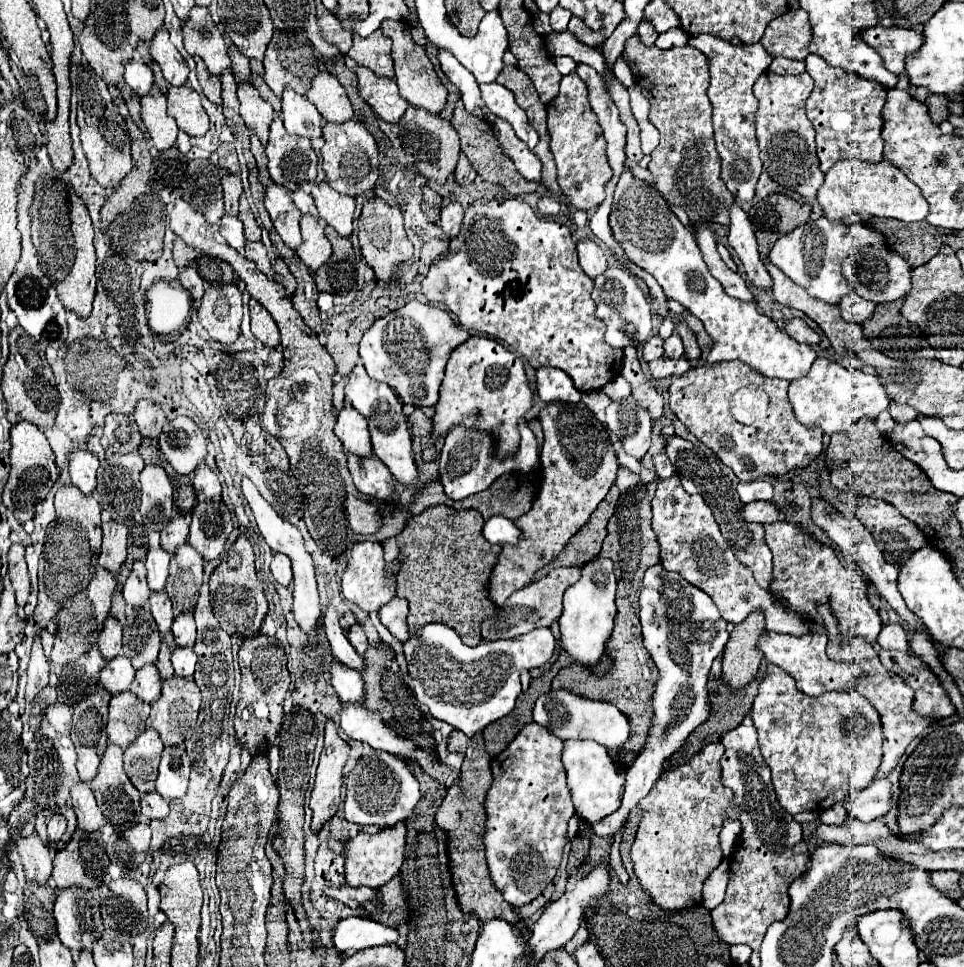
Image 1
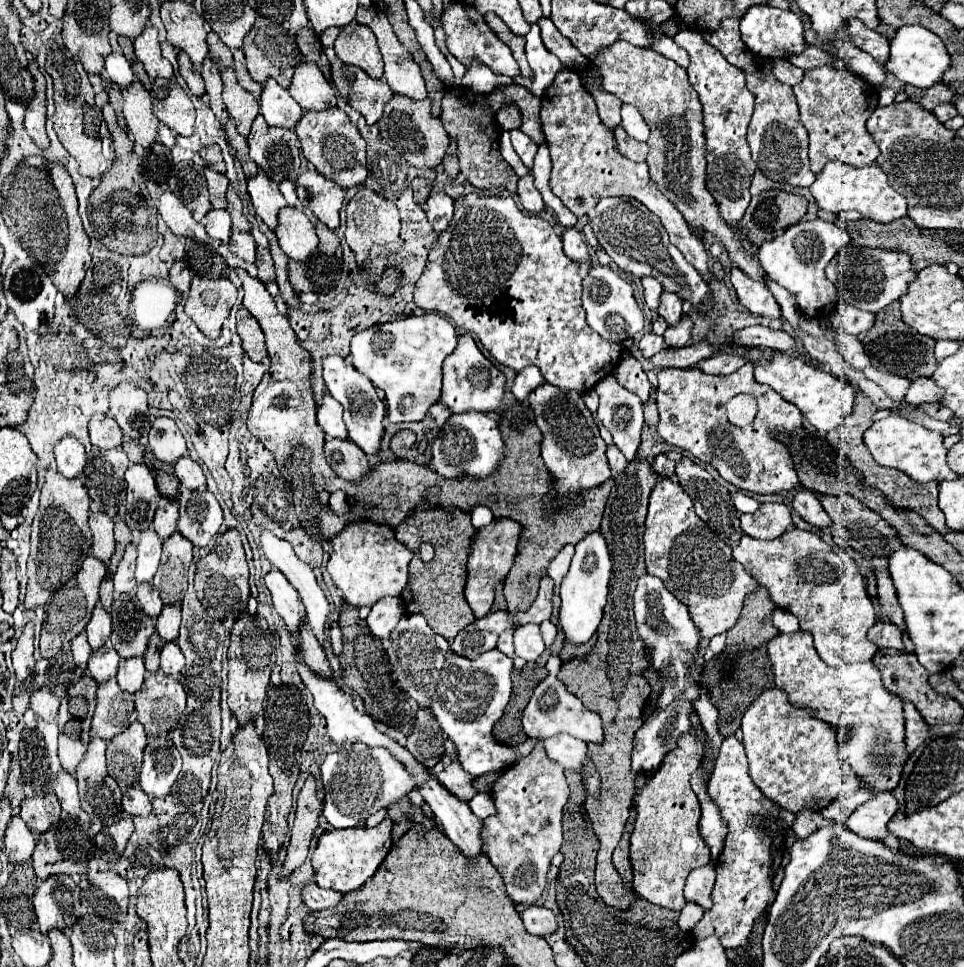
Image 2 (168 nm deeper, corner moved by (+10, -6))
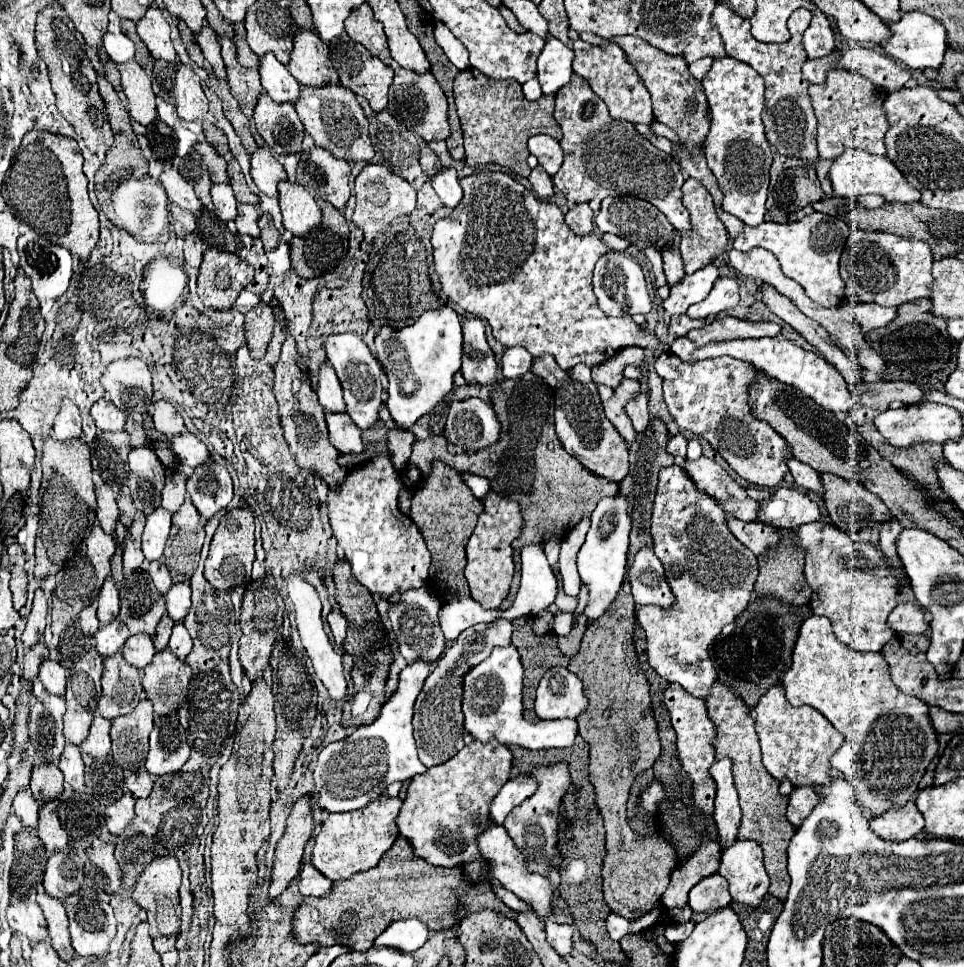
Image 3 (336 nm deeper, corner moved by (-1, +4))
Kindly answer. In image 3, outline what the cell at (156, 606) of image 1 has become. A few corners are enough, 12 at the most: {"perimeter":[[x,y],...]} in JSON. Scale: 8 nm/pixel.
{"perimeter":[[151,562],[149,572],[155,588],[165,596],[171,576],[163,562]]}

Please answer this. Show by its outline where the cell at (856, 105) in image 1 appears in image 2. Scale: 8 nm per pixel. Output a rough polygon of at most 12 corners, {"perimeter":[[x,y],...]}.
{"perimeter":[[844,68],[794,86],[810,170],[876,162],[878,96]]}

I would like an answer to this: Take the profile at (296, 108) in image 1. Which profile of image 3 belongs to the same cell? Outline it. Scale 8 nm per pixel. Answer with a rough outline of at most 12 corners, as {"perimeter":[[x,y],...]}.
{"perimeter":[[273,54],[261,58],[265,92],[277,104],[295,104],[301,84]]}

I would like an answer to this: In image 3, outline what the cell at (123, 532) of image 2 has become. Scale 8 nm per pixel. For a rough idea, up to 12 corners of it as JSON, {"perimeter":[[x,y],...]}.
{"perimeter":[[127,488],[119,492],[119,520],[129,528],[135,516],[135,506]]}

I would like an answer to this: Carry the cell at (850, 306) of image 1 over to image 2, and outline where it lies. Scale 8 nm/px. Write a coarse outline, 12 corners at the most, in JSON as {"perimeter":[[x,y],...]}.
{"perimeter":[[840,304],[832,316],[846,334],[870,330],[876,316]]}

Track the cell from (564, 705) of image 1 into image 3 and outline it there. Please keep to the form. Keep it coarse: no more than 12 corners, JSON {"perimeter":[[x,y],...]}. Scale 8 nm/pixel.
{"perimeter":[[553,666],[539,682],[541,720],[587,712],[581,680]]}

